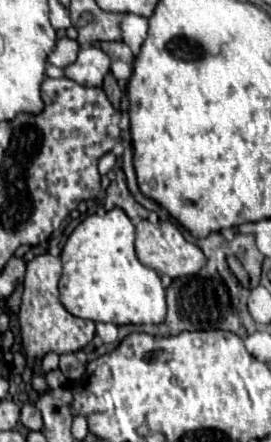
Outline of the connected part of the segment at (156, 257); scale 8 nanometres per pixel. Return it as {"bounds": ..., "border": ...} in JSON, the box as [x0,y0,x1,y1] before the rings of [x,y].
{"bounds":[136,221,206,279],"border":[[[140,221],[136,225],[136,255],[140,259],[140,263],[144,263],[146,267],[170,275],[172,279],[176,277],[184,277],[190,273],[198,273],[198,269],[202,269],[202,265],[206,265],[206,257],[204,253],[194,245],[188,243],[184,239],[184,235],[180,233],[180,229],[168,221],[164,223],[150,223],[150,221]]]}

